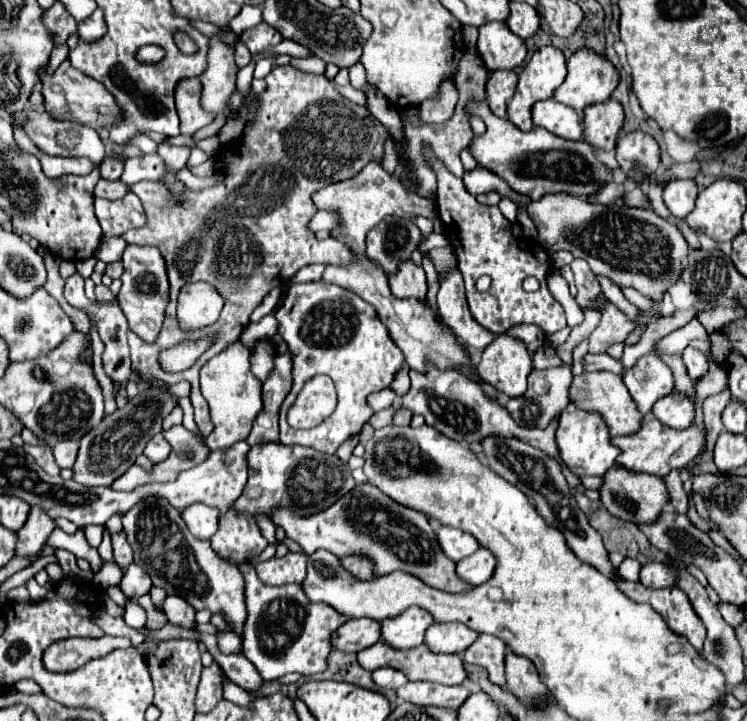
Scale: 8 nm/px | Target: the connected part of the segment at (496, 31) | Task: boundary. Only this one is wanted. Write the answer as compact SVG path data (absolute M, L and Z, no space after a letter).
M487 23L479 27L479 55L489 71L515 69L527 57L527 47L521 37L511 33L505 23Z

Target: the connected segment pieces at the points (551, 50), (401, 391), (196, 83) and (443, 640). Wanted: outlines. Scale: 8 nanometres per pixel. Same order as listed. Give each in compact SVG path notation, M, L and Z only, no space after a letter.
M541 47L533 53L531 61L525 65L525 69L521 71L519 75L519 83L517 83L517 89L515 89L515 97L509 101L509 119L511 123L515 123L519 129L523 131L531 131L535 125L531 121L531 107L541 101L541 99L551 99L555 89L563 83L563 79L567 77L567 61L563 57L563 51L561 49L555 49L555 47Z
M405 367L403 373L399 373L399 377L395 377L395 381L391 383L391 389L395 391L397 397L403 397L409 391L409 375L407 373L409 373L409 369Z
M187 79L179 83L177 91L177 111L181 119L181 133L193 135L201 127L207 127L213 123L215 115L201 109L201 81L199 79Z
M435 623L427 629L425 645L431 645L435 653L461 653L475 643L479 633L463 623Z

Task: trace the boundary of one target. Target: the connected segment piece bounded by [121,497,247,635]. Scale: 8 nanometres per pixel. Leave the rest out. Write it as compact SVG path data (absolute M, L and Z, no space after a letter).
M145 497L123 513L121 521L131 541L135 561L149 573L155 585L163 587L167 593L179 593L179 597L187 599L195 609L207 607L213 613L223 611L233 631L239 635L243 633L247 609L243 605L243 577L239 567L219 557L209 541L193 537L179 509L163 497Z

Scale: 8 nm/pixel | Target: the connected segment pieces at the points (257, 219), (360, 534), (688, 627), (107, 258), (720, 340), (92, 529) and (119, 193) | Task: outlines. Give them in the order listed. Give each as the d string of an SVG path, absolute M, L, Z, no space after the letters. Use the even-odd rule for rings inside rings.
M283 65L271 71L265 81L267 89L257 95L257 113L245 125L237 151L225 149L215 161L215 169L223 173L223 181L207 189L185 189L179 195L155 181L139 181L131 185L131 191L143 201L147 225L123 233L123 239L129 245L157 247L167 261L171 283L171 301L167 305L159 341L155 345L143 345L139 337L129 333L131 369L147 385L155 379L163 383L177 383L181 379L189 381L193 387L191 403L195 409L195 423L203 437L211 433L213 425L207 401L199 391L201 367L239 339L253 309L261 305L263 297L281 281L289 281L305 265L343 265L343 261L351 257L351 251L341 241L319 241L309 229L309 221L317 213L311 195L329 183L353 177L369 161L381 159L383 143L389 137L387 129L379 121L375 123L365 107L339 95L323 75L303 73L291 65ZM193 281L213 283L225 305L221 317L213 325L197 333L185 333L177 325L177 295L185 283ZM207 333L215 333L219 339L191 369L165 373L159 367L161 349L173 347L185 339L199 339Z
M357 485L329 509L309 517L301 517L289 509L275 509L267 517L275 527L281 527L289 539L299 543L307 555L317 549L327 549L337 557L345 557L347 553L367 553L371 561L375 561L375 577L391 571L405 571L445 593L465 593L473 589L473 585L467 585L455 573L455 563L439 547L429 519L419 511L391 501L375 485Z
M617 579L619 587L631 587L631 599L649 603L663 619L665 623L679 635L687 637L687 641L701 651L705 641L705 625L699 621L689 597L675 587L665 589L649 589L641 583L629 583L627 579Z
M111 237L111 239L103 239L99 249L95 251L95 259L103 261L103 263L111 263L111 261L117 261L121 259L123 251L125 251L127 243L121 239L121 237Z
M719 332L711 333L709 338L714 360L719 365L726 365L730 353L730 343L728 339Z
M87 525L83 527L85 539L91 547L99 547L101 545L101 535L103 535L103 525Z
M99 179L99 183L95 185L95 195L97 197L105 197L105 199L121 199L125 193L129 191L129 187L123 181L107 181L107 179Z

